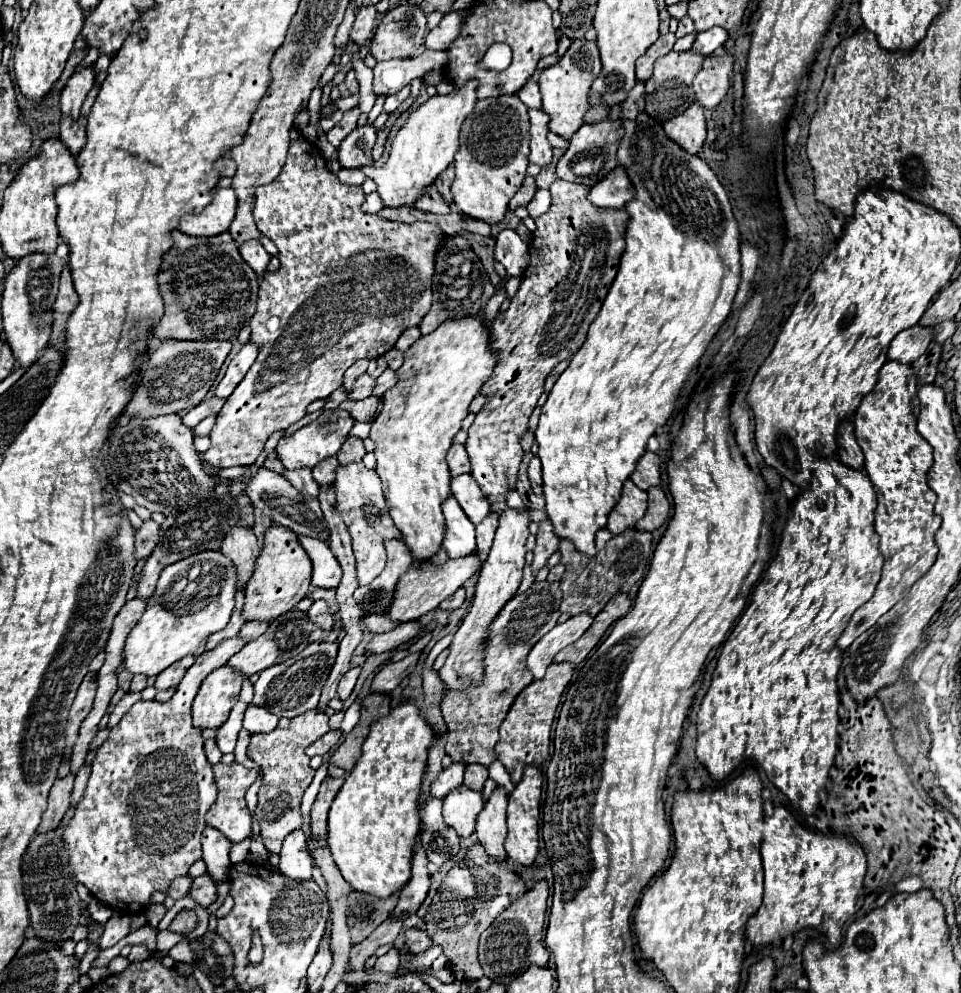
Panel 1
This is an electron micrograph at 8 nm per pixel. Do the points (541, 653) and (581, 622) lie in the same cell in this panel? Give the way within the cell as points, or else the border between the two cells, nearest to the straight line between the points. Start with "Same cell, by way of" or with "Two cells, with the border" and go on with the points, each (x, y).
Same cell, by way of (549, 638), (567, 629)

